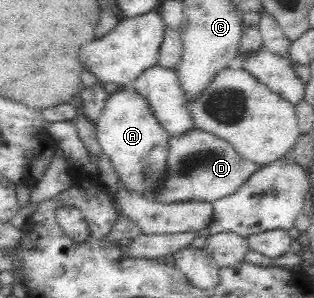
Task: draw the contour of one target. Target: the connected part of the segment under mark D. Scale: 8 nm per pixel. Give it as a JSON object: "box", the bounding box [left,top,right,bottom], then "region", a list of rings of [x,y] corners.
{"box":[151,128,258,203],"region":[[[199,128],[185,130],[181,136],[169,138],[167,152],[167,179],[162,190],[151,200],[161,203],[213,201],[235,193],[255,172],[258,165],[245,160],[226,140]]]}

